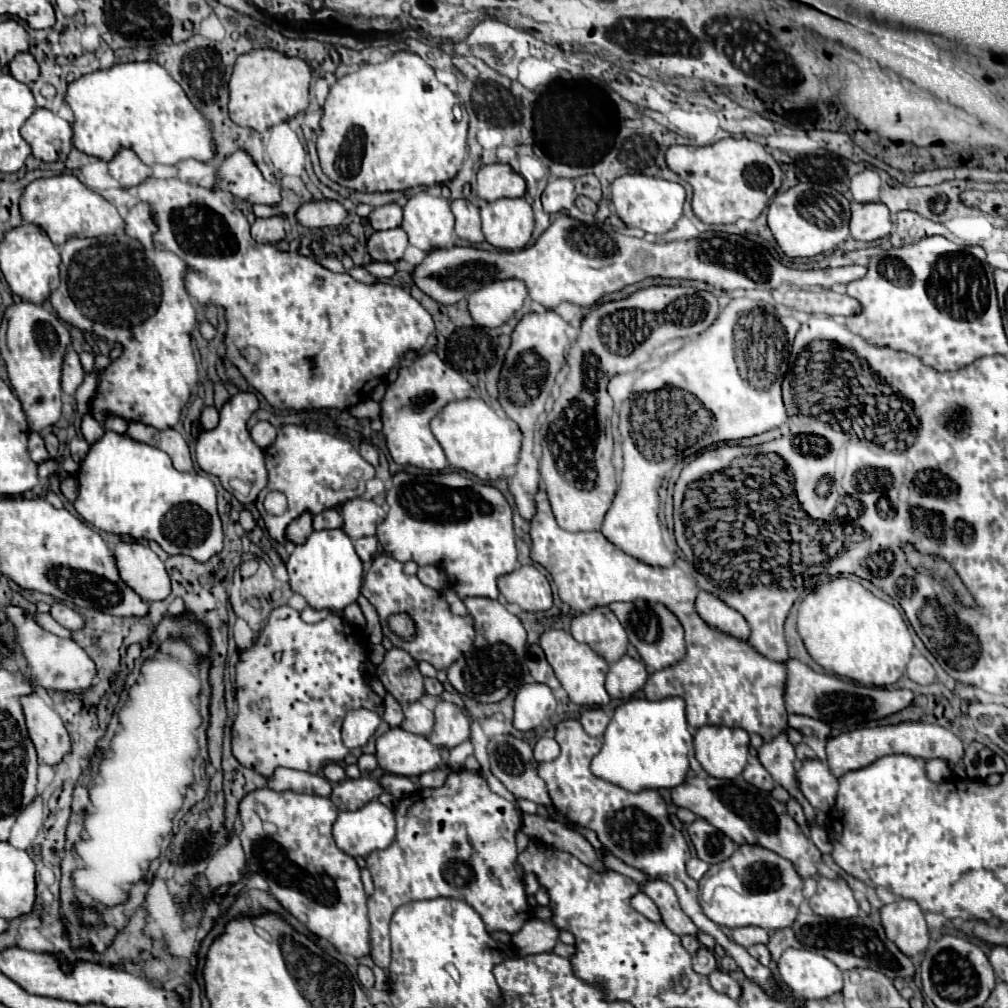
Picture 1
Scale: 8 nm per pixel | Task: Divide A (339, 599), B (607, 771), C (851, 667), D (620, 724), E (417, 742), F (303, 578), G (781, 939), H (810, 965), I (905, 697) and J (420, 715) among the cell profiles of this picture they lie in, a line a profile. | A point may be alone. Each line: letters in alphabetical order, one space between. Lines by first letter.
A F
B D
C
E
G
H
I
J

